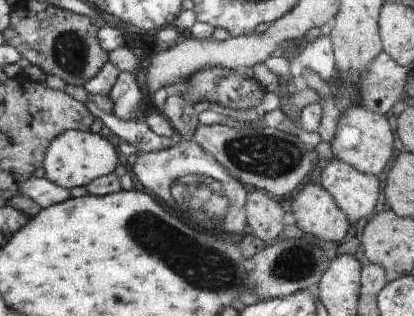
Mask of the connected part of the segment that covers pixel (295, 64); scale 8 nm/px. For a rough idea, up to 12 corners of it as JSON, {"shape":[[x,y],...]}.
{"shape":[[320,35],[289,62],[293,73],[311,69],[324,81],[336,73],[332,42]]}

